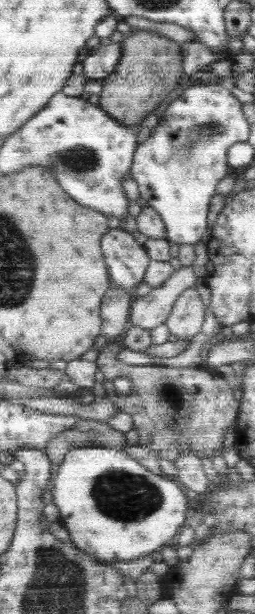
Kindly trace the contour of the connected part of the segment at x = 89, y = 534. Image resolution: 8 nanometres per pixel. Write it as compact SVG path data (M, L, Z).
M93 446L69 450L53 476L51 496L72 543L97 560L113 563L141 558L167 544L179 532L187 514L187 498L181 485L179 480L169 480L169 476L153 474L131 455L127 456L123 448Z

